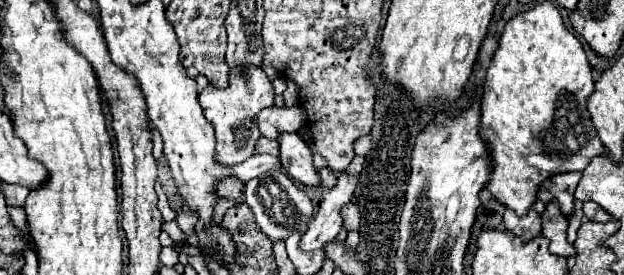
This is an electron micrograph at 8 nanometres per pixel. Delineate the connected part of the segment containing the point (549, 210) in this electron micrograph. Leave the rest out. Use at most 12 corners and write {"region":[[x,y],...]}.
{"region":[[552,200],[542,214],[542,234],[552,254],[572,258],[568,220]]}

